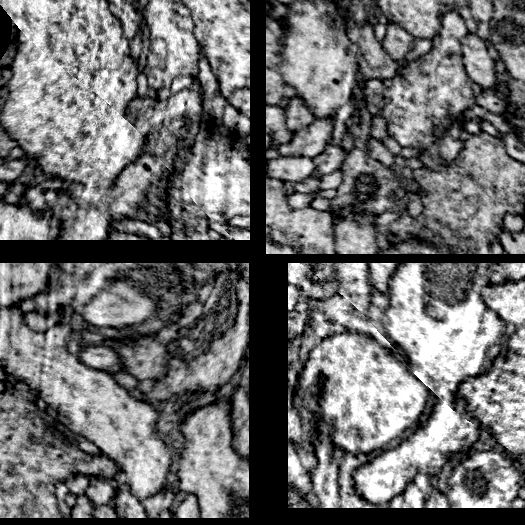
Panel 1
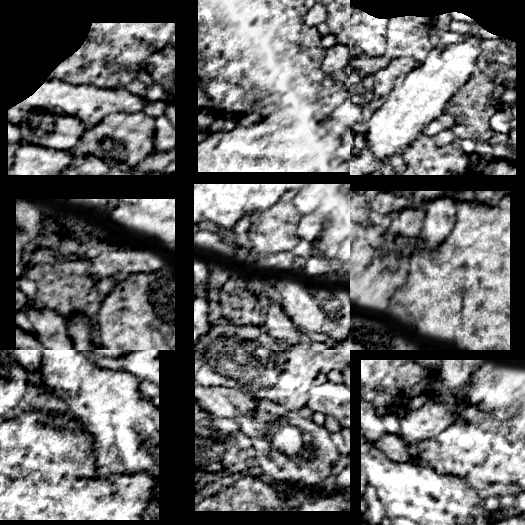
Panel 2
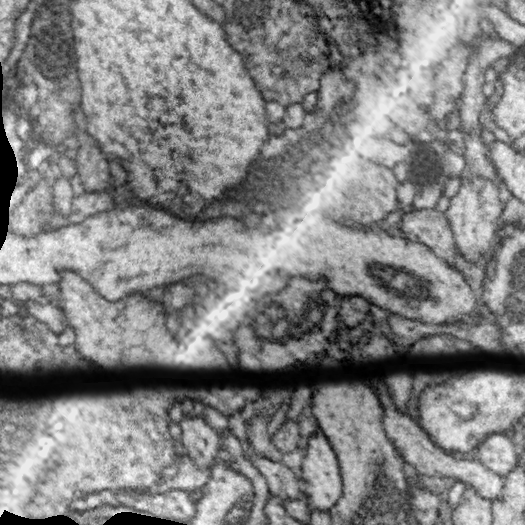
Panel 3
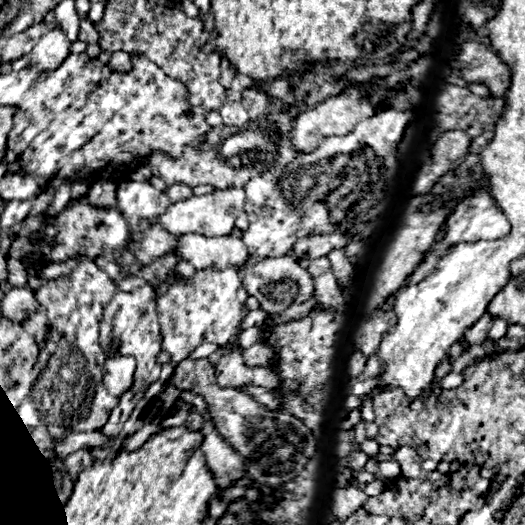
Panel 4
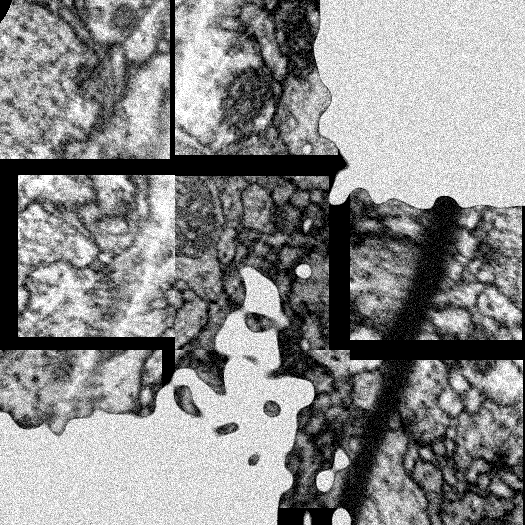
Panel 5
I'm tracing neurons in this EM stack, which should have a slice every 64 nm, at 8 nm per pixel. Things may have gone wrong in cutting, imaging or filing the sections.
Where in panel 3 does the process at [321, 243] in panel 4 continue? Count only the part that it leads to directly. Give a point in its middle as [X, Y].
[353, 310]

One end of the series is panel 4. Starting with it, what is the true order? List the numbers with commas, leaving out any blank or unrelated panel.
4, 5, 2, 1, 3

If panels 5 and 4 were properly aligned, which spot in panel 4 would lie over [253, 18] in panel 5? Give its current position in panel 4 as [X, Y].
[449, 146]

